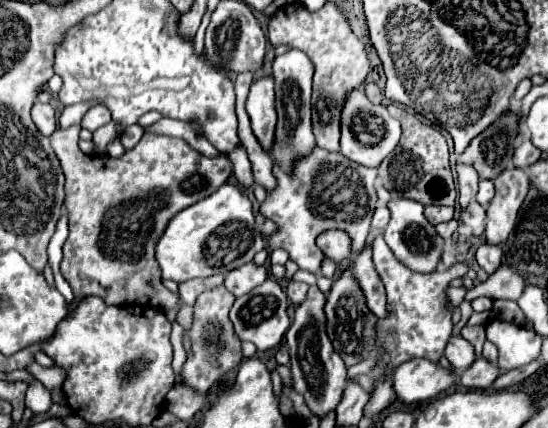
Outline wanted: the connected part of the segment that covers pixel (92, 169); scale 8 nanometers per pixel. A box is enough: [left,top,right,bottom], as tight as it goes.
[51,128,233,328]

